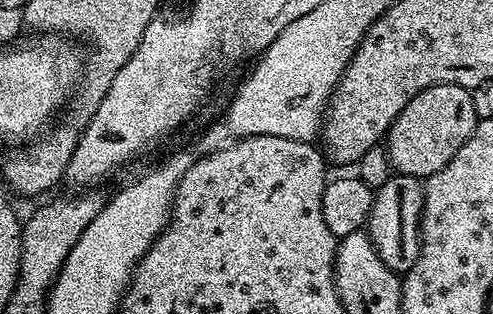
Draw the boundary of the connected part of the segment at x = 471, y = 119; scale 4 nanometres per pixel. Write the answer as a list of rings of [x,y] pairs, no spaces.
[[[440,83],[426,87],[409,100],[387,132],[384,146],[389,154],[391,167],[399,175],[405,175],[414,180],[426,179],[427,176],[439,172],[452,159],[473,132],[477,121],[473,93],[469,89],[452,83]]]

